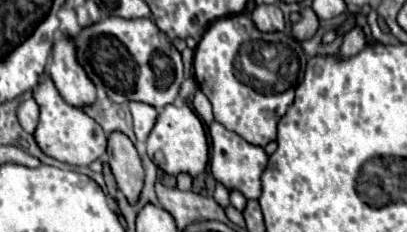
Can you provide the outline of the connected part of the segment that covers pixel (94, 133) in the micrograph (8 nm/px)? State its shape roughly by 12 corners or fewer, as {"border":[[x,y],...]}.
{"border":[[50,79],[38,85],[34,139],[46,155],[90,165],[106,133],[68,105]]}

